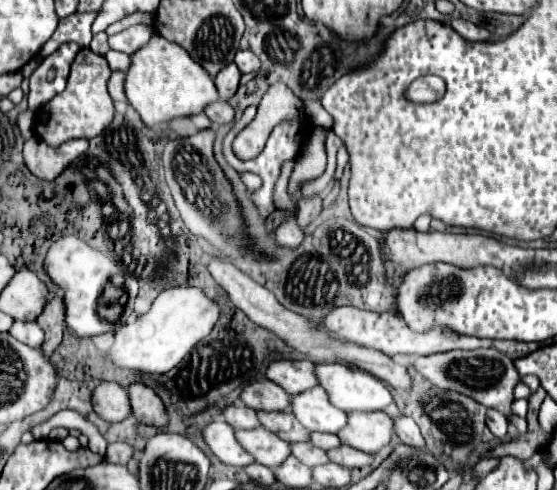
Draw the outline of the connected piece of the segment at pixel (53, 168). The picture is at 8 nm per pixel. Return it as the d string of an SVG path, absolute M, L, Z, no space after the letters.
M30 137L24 143L24 165L38 177L44 181L56 179L58 175L62 175L62 171L74 163L74 159L78 159L78 155L84 155L88 149L88 141L86 139L70 139L64 145L60 145L58 149L48 147L44 141L40 141L38 137Z

